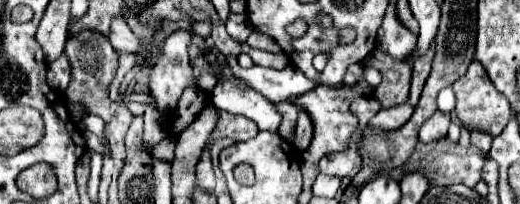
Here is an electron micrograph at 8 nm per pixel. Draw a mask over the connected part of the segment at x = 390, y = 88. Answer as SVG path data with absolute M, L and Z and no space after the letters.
M375 50L363 64L377 68L383 76L383 82L375 88L373 94L381 108L391 108L407 102L413 64L395 64L395 60L391 60L391 56L381 50Z

